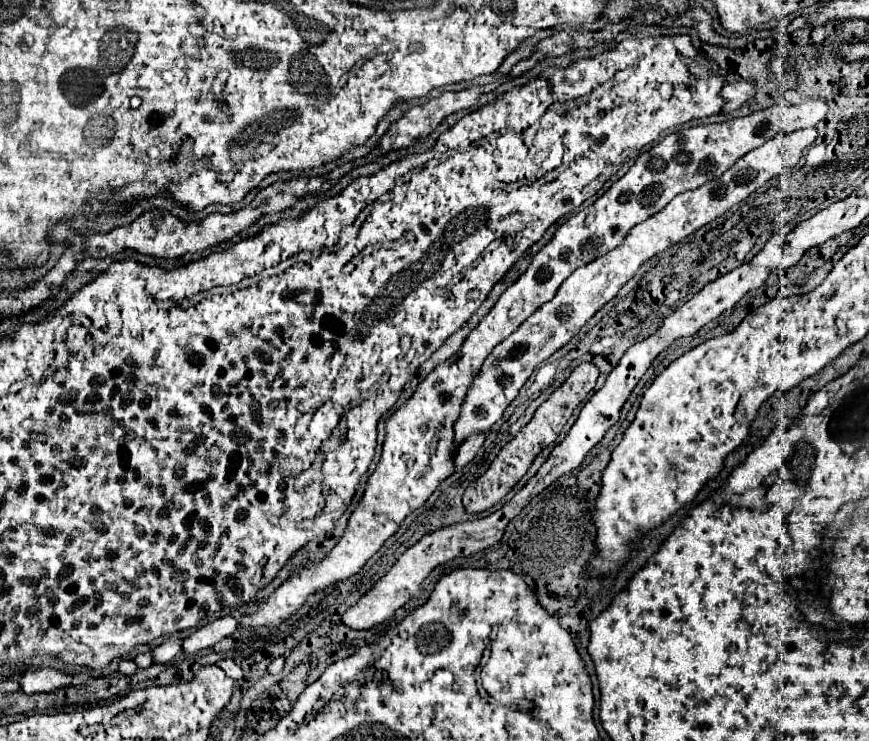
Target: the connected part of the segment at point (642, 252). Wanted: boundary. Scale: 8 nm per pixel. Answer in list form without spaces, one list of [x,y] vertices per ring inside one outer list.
[[[816,128],[796,130],[790,134],[778,134],[770,138],[770,142],[742,156],[718,180],[706,182],[704,186],[692,192],[678,194],[664,210],[654,214],[650,220],[634,226],[632,234],[628,234],[630,238],[626,238],[626,242],[618,246],[618,250],[612,250],[604,254],[604,258],[596,258],[594,262],[580,266],[566,282],[562,282],[562,290],[558,290],[558,294],[546,306],[542,306],[542,310],[536,310],[514,334],[510,334],[510,338],[502,340],[490,352],[490,358],[486,358],[482,370],[478,372],[478,378],[470,384],[470,390],[466,392],[462,414],[454,424],[454,448],[458,448],[470,436],[486,434],[502,418],[504,410],[518,396],[520,388],[526,384],[534,368],[548,360],[564,344],[568,344],[580,332],[580,328],[620,292],[620,288],[642,268],[644,262],[648,262],[652,256],[678,244],[686,236],[694,234],[698,228],[706,226],[714,218],[728,212],[734,204],[742,202],[746,196],[762,188],[772,176],[790,172],[798,164],[802,152],[814,140]]]

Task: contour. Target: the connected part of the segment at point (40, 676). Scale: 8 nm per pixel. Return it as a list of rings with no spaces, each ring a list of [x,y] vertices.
[[[28,670],[20,680],[20,688],[26,694],[36,694],[36,692],[50,692],[54,688],[68,686],[70,682],[72,676],[60,670]]]

